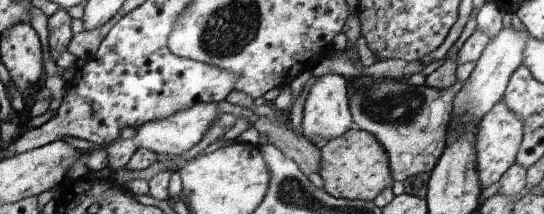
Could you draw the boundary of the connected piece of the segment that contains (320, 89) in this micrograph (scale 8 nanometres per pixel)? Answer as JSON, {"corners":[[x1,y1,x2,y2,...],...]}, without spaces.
{"corners":[[329,73,318,77,316,83,310,87,306,101,304,103,302,133,312,143,324,143,324,141,332,141,336,137,344,136,352,129,352,116,350,115,350,101,348,99,348,85,342,79,342,75]]}

